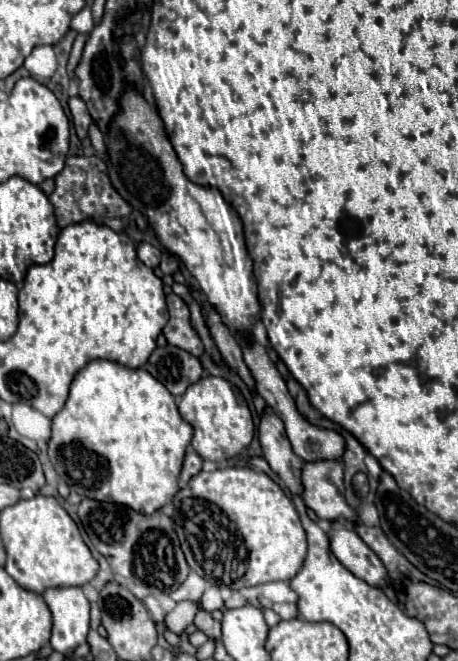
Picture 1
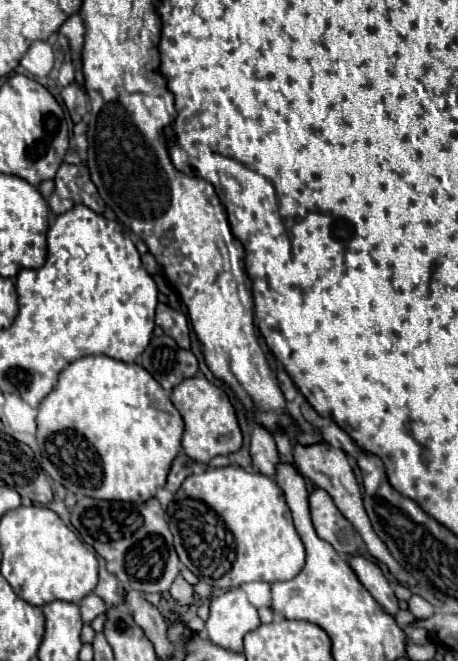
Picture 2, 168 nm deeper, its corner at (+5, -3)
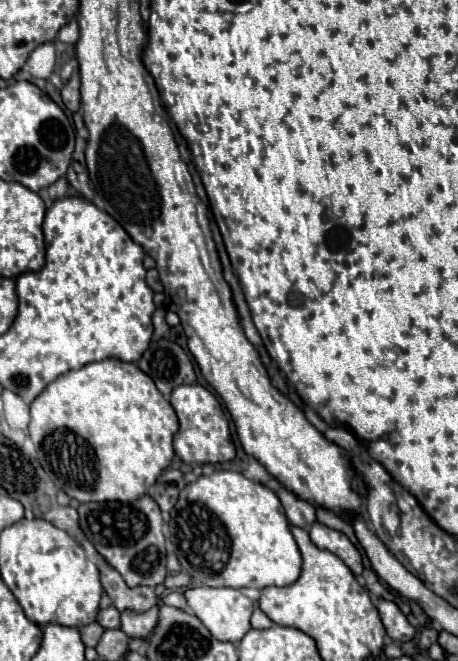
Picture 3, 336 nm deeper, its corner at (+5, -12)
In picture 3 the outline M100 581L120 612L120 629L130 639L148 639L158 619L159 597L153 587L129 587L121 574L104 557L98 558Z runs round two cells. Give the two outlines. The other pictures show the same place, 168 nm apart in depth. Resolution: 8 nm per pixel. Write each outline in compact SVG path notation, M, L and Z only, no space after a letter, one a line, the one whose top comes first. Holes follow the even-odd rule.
M104 557L98 558L100 569L100 581L112 600L112 606L117 608L120 613L124 610L133 610L134 612L143 612L159 605L159 597L157 597L153 587L140 585L138 587L129 587L121 574Z
M154 605L143 612L124 610L124 612L120 613L120 629L130 639L138 638L147 641L148 635L151 634L157 623L158 607L159 605Z

